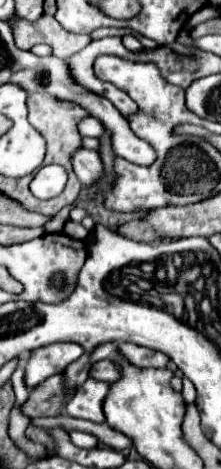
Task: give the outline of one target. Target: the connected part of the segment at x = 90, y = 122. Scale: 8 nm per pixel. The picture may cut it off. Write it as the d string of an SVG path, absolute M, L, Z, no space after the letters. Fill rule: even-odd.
M84 117L80 123L78 123L78 131L86 137L100 137L104 133L104 127L98 119L94 117Z

